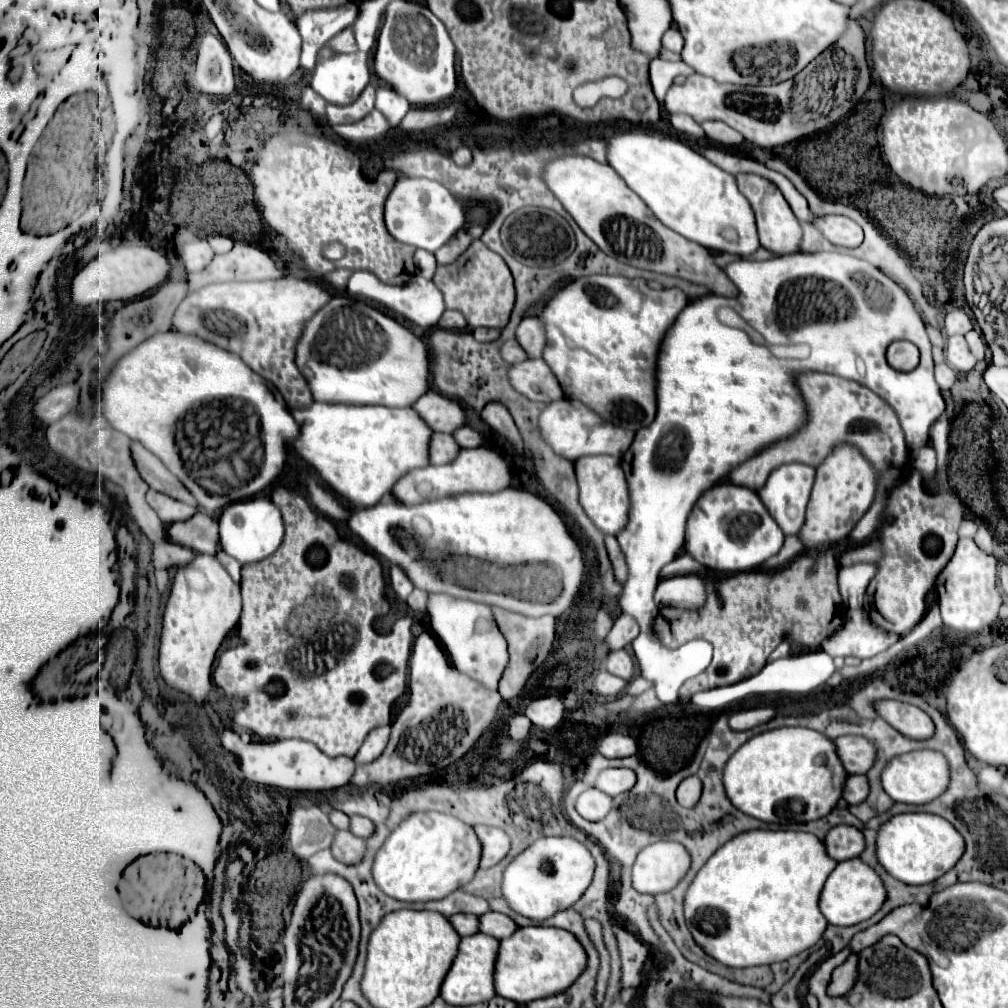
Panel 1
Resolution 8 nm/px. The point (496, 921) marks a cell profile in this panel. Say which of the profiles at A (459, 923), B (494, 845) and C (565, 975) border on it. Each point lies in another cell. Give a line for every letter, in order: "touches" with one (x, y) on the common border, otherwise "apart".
A: touches (479, 924)
B: apart
C: touches (509, 936)

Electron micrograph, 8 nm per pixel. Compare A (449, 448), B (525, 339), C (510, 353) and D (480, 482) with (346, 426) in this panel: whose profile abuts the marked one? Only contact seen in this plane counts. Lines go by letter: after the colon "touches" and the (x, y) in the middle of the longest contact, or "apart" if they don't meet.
A: touches (428, 449)
B: apart
C: apart
D: touches (407, 472)

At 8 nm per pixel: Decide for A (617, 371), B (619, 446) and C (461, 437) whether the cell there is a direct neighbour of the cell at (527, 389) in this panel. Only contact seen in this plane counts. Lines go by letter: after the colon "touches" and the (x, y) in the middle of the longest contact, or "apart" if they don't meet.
A: touches (554, 374)
B: touches (555, 400)
C: apart

